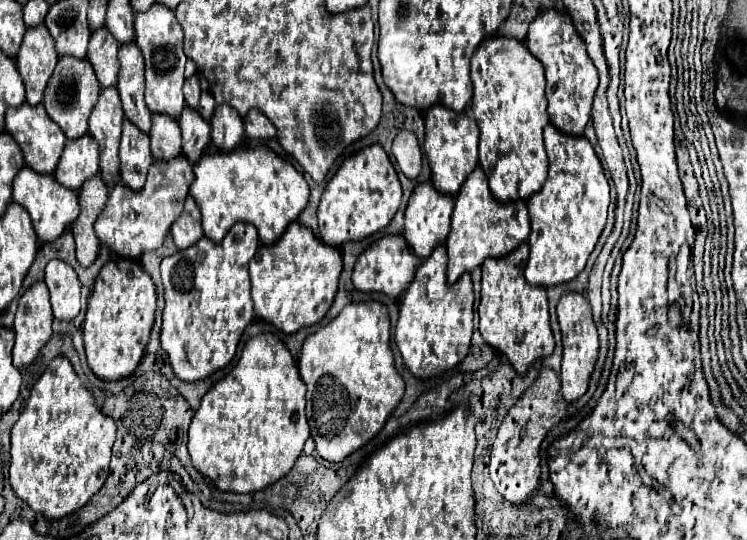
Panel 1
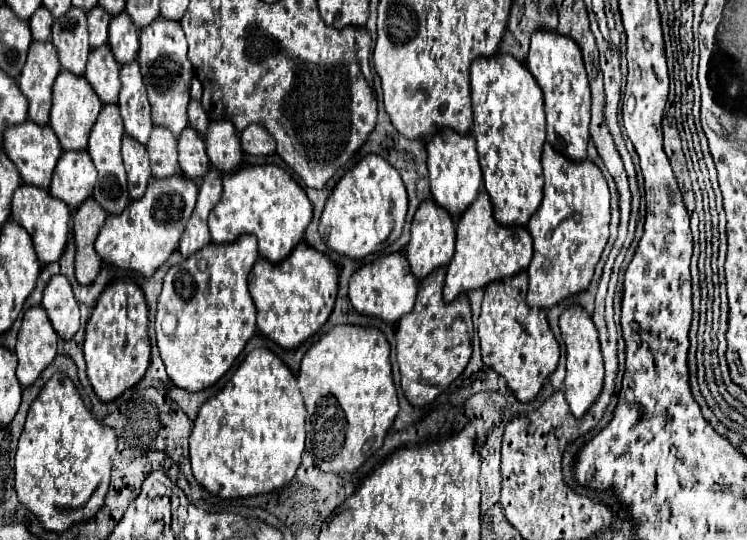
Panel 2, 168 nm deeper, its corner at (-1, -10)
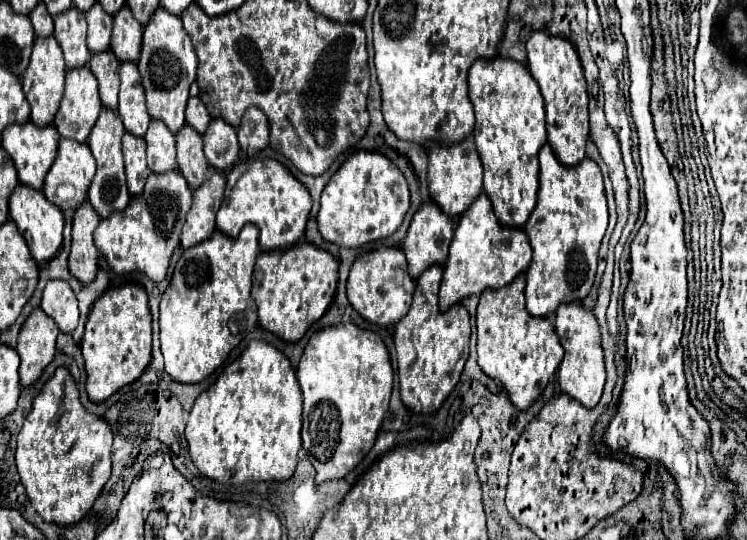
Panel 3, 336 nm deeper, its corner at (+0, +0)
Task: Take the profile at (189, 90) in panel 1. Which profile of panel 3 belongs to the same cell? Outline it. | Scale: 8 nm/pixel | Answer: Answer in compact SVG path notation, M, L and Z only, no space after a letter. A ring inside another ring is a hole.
M190 97L188 99L188 107L186 107L186 123L190 127L194 127L200 135L206 131L208 123L210 123L210 113L206 109L206 105L198 99L198 97Z

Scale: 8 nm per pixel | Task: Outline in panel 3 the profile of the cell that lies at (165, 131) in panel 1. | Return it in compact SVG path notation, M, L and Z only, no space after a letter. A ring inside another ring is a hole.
M152 121L144 141L148 145L148 167L154 173L164 173L176 169L176 139L174 133L162 123Z

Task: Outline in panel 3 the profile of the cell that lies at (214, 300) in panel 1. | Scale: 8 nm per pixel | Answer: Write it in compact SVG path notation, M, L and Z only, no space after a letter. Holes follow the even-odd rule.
M244 225L238 237L228 237L216 231L206 241L186 249L174 265L172 279L160 301L160 347L166 363L166 373L174 381L198 383L204 381L214 369L218 369L228 353L252 331L258 323L256 305L250 297L252 269L258 255L258 227Z

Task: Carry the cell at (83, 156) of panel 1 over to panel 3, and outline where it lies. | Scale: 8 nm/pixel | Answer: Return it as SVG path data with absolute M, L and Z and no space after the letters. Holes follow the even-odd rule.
M62 139L58 145L58 155L56 161L52 163L46 181L44 181L44 195L50 203L58 205L62 211L66 209L76 209L78 205L82 205L82 201L86 201L86 193L88 187L94 179L94 171L96 171L96 161L90 153L90 147L86 143L78 143L74 139Z

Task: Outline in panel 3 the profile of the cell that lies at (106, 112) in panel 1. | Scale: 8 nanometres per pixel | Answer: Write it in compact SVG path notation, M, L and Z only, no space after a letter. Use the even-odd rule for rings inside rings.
M104 107L100 111L96 125L92 127L92 131L88 135L88 147L98 165L96 177L88 189L88 201L100 213L100 217L108 217L110 213L126 209L126 205L130 201L130 193L126 187L126 175L124 175L124 159L122 159L122 135L124 133L126 133L126 129L124 129L118 113Z

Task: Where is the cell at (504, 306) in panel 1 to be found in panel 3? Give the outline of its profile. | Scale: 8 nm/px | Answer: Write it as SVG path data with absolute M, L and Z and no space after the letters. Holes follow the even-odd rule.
M520 273L502 289L482 291L476 311L478 365L488 377L502 383L508 397L512 397L510 401L518 409L530 407L532 401L544 391L564 355L552 323L546 317L534 317L526 311L524 285L526 275Z

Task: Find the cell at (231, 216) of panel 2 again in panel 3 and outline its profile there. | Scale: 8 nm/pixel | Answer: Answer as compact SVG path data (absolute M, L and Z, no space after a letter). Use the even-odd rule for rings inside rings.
M276 159L242 161L226 175L226 189L216 213L216 229L238 237L246 223L254 223L260 229L260 249L272 251L298 243L304 237L312 199L308 189L294 179L294 175Z

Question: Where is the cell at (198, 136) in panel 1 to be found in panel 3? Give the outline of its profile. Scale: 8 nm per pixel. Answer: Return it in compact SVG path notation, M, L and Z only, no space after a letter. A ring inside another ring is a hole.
M184 125L176 133L176 151L180 173L186 177L190 189L196 189L208 175L208 161L202 151L202 135L190 125Z

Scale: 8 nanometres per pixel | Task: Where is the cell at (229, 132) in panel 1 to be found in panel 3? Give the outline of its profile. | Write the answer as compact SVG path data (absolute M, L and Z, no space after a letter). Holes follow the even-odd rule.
M212 119L204 133L204 155L208 163L220 171L228 171L236 165L238 153L240 145L236 129L222 119Z

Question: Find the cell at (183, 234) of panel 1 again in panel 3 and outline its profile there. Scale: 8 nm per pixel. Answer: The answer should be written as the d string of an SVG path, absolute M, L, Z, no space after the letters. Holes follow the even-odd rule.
M216 171L216 173L212 173L210 179L206 179L194 191L194 203L190 207L190 213L186 215L186 223L184 223L182 235L180 235L182 249L194 247L214 233L214 229L216 229L214 215L216 215L220 199L222 199L224 185L226 185L226 177Z

